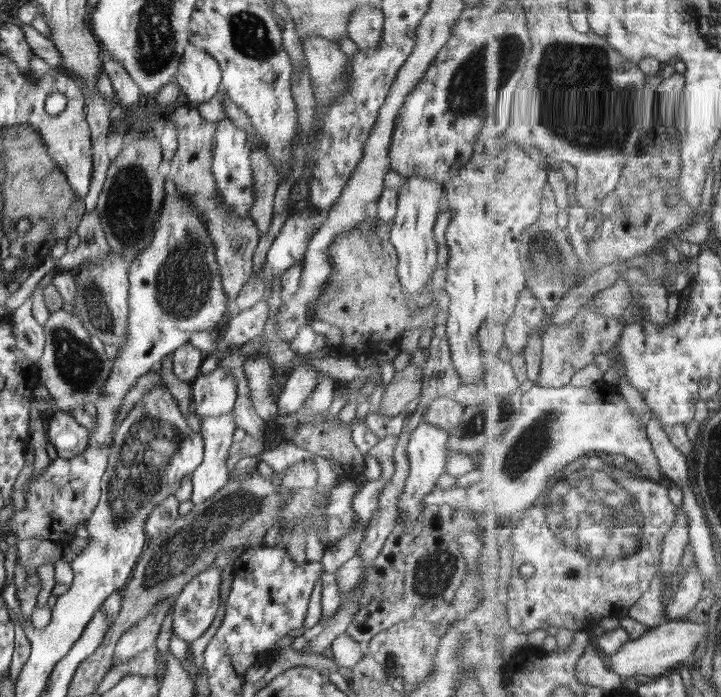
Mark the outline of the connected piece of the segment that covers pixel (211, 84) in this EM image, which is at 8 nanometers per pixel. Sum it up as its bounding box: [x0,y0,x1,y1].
[174,42,221,106]

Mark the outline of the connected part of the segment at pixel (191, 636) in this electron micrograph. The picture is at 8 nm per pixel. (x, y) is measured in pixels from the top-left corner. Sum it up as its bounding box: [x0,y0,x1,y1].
[171,565,221,644]

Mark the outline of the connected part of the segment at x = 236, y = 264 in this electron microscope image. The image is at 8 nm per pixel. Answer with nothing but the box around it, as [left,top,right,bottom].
[166,108,262,299]

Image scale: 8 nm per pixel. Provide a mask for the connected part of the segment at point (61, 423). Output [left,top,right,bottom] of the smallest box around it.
[46,410,90,460]

